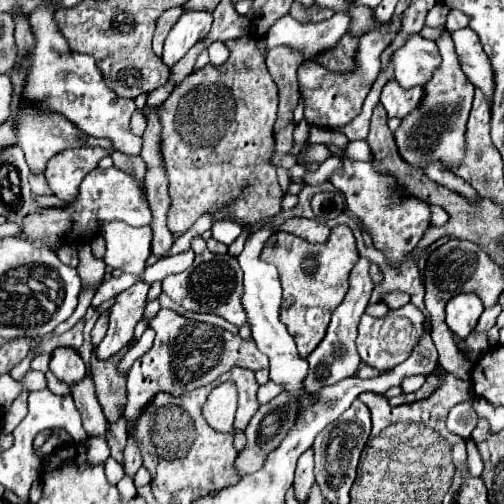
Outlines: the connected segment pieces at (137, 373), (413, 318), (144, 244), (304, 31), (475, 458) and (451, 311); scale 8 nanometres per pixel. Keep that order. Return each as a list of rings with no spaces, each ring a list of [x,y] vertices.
[[[160,309],[156,317],[150,319],[150,327],[156,331],[150,357],[140,357],[127,374],[127,404],[124,417],[128,423],[136,421],[144,413],[144,409],[154,401],[154,397],[162,391],[178,397],[212,383],[232,367],[244,367],[252,371],[268,367],[266,355],[258,351],[252,339],[244,341],[240,335],[234,335],[208,323],[196,325],[196,321],[182,317],[172,309]]]
[[[404,305],[400,309],[388,311],[386,317],[376,319],[370,315],[362,315],[358,325],[358,337],[356,337],[356,349],[364,363],[376,367],[376,369],[392,369],[406,361],[418,343],[418,337],[422,337],[422,321],[424,315],[414,305]]]
[[[112,221],[102,225],[98,233],[106,239],[106,265],[134,275],[144,271],[146,259],[152,253],[150,227],[130,227],[122,221]]]
[[[346,11],[334,13],[328,21],[320,23],[298,23],[294,17],[282,17],[270,27],[266,37],[266,49],[286,45],[300,51],[306,61],[314,61],[318,55],[334,49],[342,35],[350,33],[350,15]]]
[[[468,439],[466,445],[468,445],[468,471],[470,471],[472,477],[480,477],[482,471],[484,471],[484,465],[482,465],[480,453],[478,453],[478,449],[476,449],[476,445],[474,445],[472,439]]]
[[[474,293],[456,295],[446,303],[446,323],[454,335],[466,339],[474,331],[482,311],[484,307],[482,301],[478,301],[478,295]]]

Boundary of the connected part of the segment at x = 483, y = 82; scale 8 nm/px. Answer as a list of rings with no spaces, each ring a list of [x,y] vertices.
[[[470,27],[458,29],[452,33],[454,39],[454,49],[460,61],[460,69],[464,75],[484,91],[486,99],[490,101],[490,93],[494,91],[494,81],[492,81],[492,69],[488,65],[486,53],[482,53],[482,45],[478,41],[478,35]]]

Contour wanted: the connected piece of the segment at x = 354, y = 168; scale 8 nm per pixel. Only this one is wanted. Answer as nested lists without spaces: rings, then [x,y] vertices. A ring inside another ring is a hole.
[[[340,155],[342,169],[334,171],[328,181],[346,195],[346,205],[358,217],[360,229],[372,237],[372,243],[388,259],[390,267],[400,267],[408,253],[418,245],[424,231],[430,227],[430,205],[414,197],[406,197],[392,177],[378,175],[372,163],[354,161]]]

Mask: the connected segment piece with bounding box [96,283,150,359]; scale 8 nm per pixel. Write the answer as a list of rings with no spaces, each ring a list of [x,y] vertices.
[[[136,283],[116,297],[116,303],[110,307],[110,327],[102,343],[96,347],[98,359],[110,359],[122,347],[126,347],[134,335],[136,323],[144,315],[146,293],[150,285]]]

